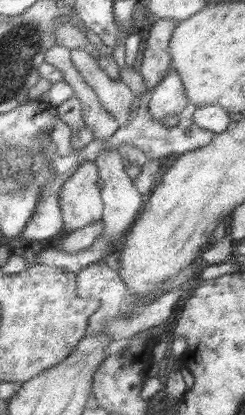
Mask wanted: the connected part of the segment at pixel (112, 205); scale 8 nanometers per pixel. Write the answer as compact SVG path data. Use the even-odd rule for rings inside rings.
M110 148L108 150L102 149L102 151L98 152L97 157L92 160L98 169L98 176L102 181L101 199L103 202L103 213L101 220L104 229L102 229L99 235L104 236L106 242L112 242L112 246L116 248L115 252L113 252L115 254L117 254L118 246L120 246L120 240L132 226L144 202L143 195L138 193L132 184L134 180L127 176L126 167L122 164L122 159L116 148Z

